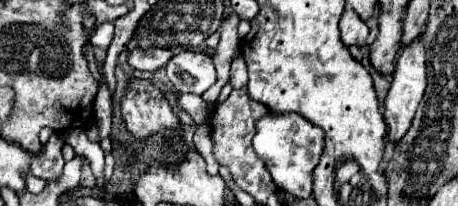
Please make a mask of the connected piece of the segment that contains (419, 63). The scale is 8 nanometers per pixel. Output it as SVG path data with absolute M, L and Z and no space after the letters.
M414 39L408 47L402 49L402 53L396 61L390 91L384 99L384 119L388 123L386 137L390 143L398 143L406 135L406 131L412 125L412 119L416 115L416 107L422 101L424 89L426 89L426 51L424 51L424 45L420 43L420 39Z

